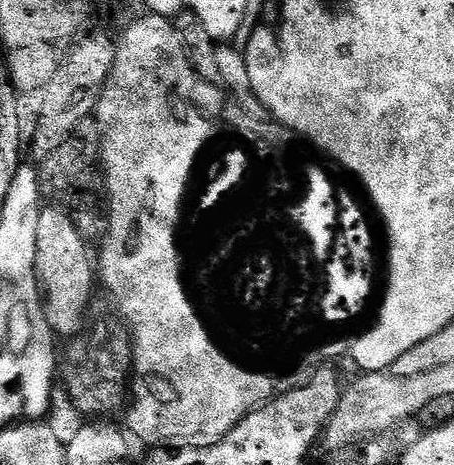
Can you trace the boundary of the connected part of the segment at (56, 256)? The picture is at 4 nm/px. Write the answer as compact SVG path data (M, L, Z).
M46 206L39 217L37 238L37 282L43 296L45 320L54 336L73 337L82 330L81 318L95 287L95 263L89 260L86 240L71 221L68 210Z

